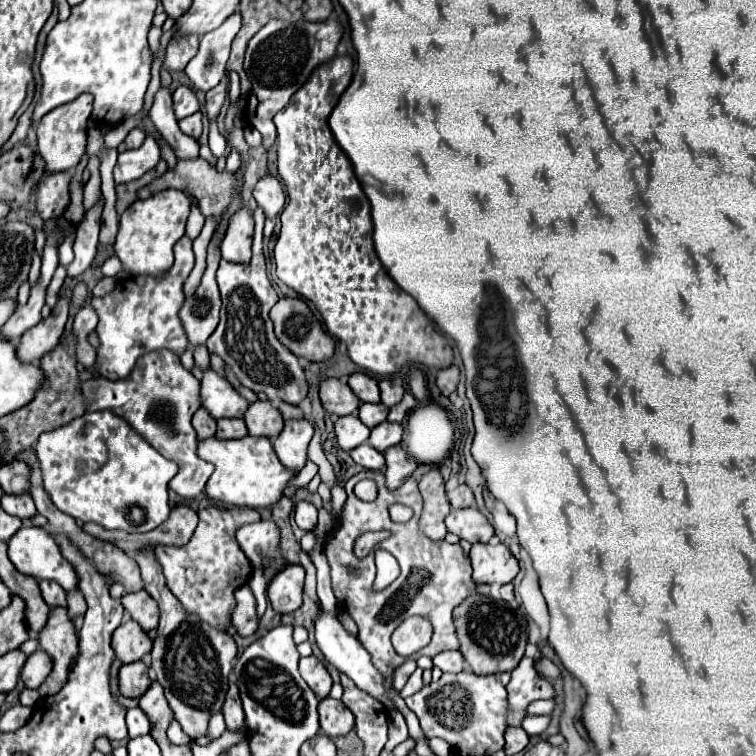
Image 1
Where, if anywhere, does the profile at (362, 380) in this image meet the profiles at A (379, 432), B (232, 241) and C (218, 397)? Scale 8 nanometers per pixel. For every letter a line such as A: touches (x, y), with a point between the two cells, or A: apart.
A: apart
B: apart
C: apart

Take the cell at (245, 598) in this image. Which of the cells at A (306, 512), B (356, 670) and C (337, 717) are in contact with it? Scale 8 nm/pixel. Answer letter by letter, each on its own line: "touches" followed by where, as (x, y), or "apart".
A: apart
B: apart
C: apart

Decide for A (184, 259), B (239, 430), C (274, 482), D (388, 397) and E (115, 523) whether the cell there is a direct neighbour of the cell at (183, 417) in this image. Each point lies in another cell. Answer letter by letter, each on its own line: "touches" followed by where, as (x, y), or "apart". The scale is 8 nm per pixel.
A: touches (137, 361)
B: apart
C: touches (206, 461)
D: apart
E: touches (142, 437)

